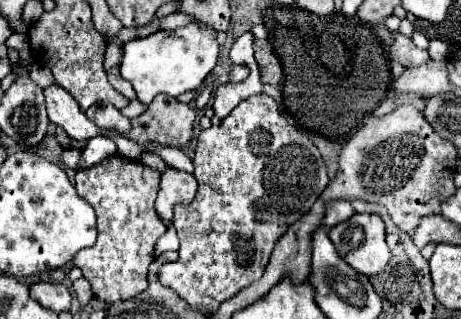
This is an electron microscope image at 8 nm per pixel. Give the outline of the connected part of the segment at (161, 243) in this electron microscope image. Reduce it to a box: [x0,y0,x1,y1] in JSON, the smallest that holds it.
[155,224,180,256]

